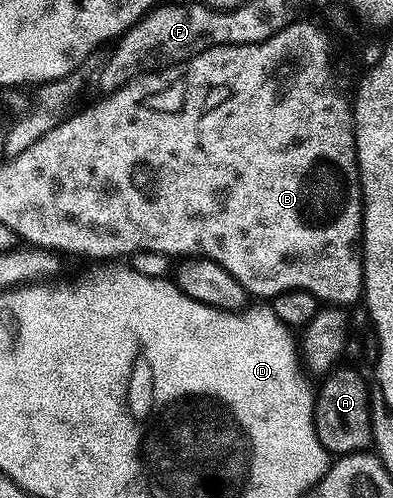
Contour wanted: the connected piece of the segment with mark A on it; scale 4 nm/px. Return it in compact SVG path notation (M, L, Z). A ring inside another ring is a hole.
M338 367L321 378L322 386L317 386L314 399L314 426L320 443L331 455L345 455L347 453L361 453L371 448L374 439L374 425L370 421L370 402L372 389L357 373L354 367Z

